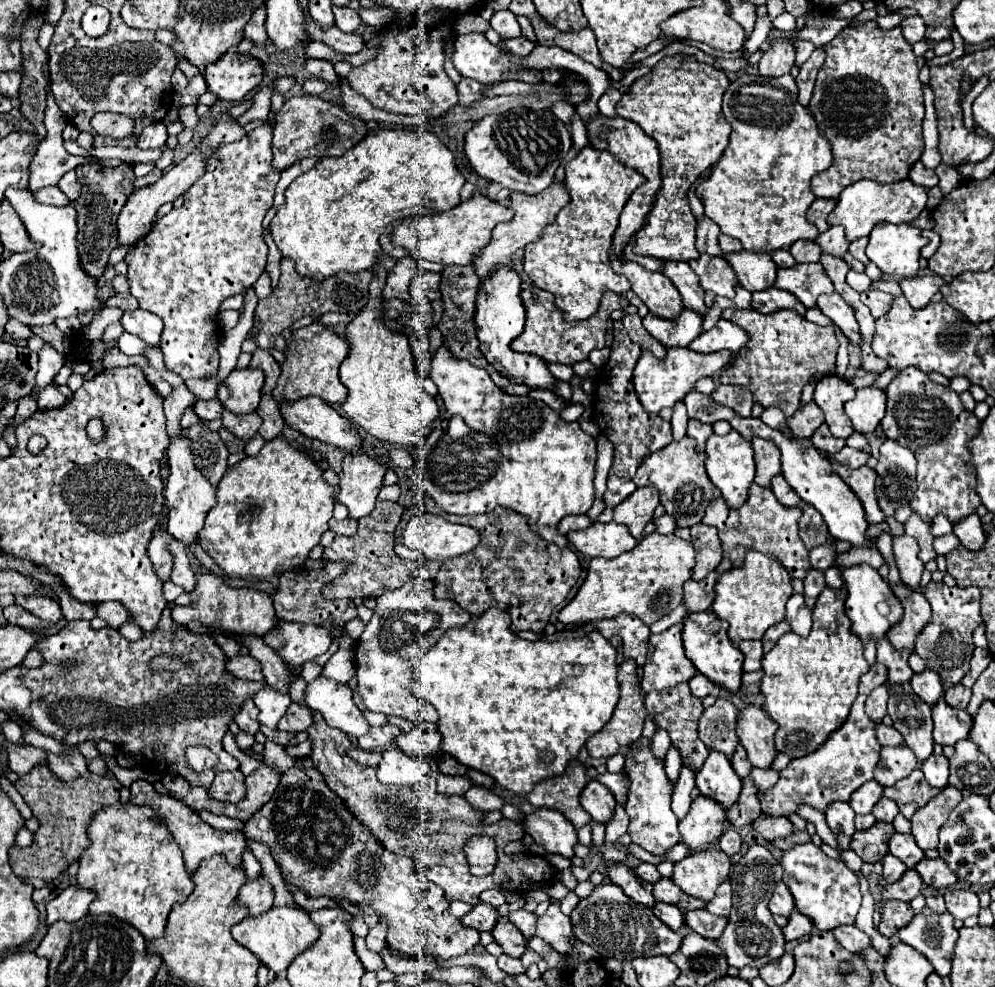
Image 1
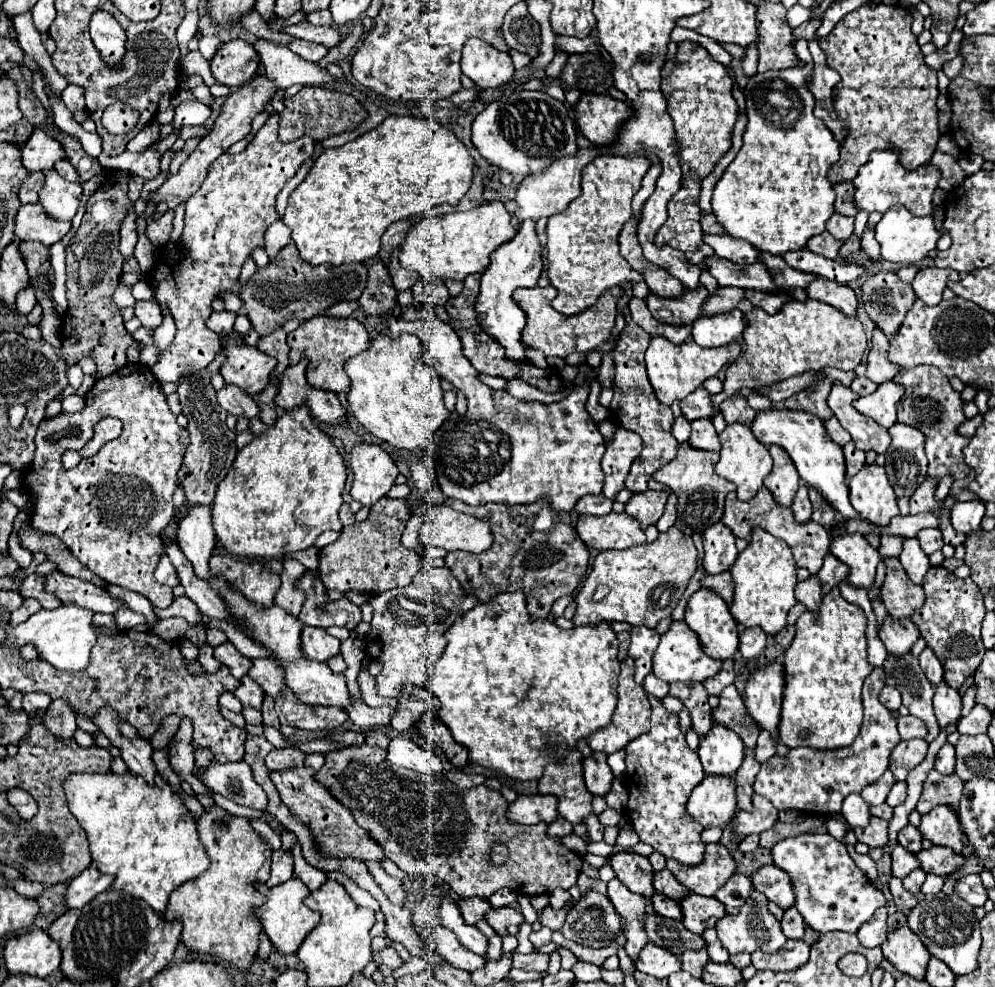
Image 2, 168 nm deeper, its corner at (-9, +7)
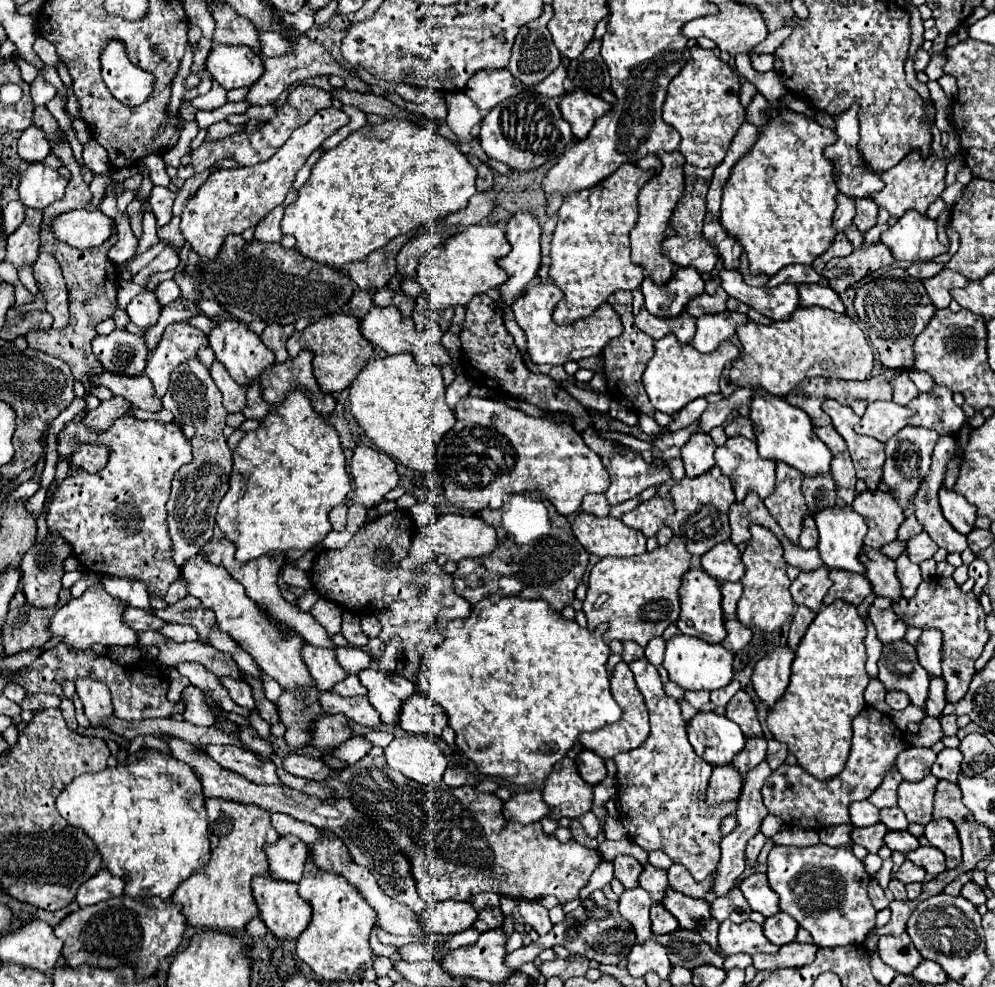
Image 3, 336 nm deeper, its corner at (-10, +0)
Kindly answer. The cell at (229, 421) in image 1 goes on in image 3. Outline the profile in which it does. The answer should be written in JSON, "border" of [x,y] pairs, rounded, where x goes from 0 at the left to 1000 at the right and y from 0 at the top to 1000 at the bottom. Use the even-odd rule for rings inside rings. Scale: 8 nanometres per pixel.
{"border":[[[214,365],[212,381],[224,399],[224,411],[228,413],[228,417],[242,417],[246,411],[246,393],[242,393],[242,389],[236,389],[236,385],[232,385],[232,381],[228,379],[228,375],[220,365]]]}

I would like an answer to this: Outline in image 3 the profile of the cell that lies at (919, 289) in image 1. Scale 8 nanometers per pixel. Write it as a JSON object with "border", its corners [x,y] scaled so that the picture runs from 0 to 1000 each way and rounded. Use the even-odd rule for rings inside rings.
{"border":[[[948,274],[946,278],[928,284],[934,302],[938,304],[938,308],[942,312],[952,312],[956,306],[956,294],[958,292],[970,292],[974,288],[974,284],[964,278],[964,276],[956,276],[956,274]]]}

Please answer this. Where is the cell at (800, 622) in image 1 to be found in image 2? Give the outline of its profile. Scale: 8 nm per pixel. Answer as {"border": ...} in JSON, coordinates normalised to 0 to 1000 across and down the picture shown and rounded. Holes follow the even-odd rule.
{"border":[[[814,585],[812,589],[804,589],[800,593],[800,607],[810,613],[810,617],[818,623],[822,623],[824,611],[826,611],[826,603],[824,603],[824,591],[820,585]]]}

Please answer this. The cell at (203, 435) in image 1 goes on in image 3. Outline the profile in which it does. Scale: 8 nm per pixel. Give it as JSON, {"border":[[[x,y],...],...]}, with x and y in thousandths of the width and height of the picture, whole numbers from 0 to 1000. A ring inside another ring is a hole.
{"border":[[[192,363],[186,369],[180,369],[176,377],[172,377],[172,391],[162,407],[164,413],[176,421],[178,430],[192,430],[198,436],[192,444],[194,466],[176,478],[168,507],[168,531],[176,555],[174,567],[182,575],[192,563],[200,559],[204,551],[208,551],[208,547],[212,547],[218,513],[230,494],[234,466],[224,442],[228,415],[222,409],[220,393],[216,393],[208,371],[204,371],[200,363]]]}

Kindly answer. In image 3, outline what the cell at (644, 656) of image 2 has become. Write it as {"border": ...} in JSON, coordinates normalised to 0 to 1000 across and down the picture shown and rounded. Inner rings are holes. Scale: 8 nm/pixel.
{"border":[[[648,667],[638,669],[632,675],[652,719],[654,744],[642,758],[618,766],[622,794],[620,804],[624,819],[622,831],[628,837],[632,849],[648,863],[664,861],[672,865],[676,873],[690,877],[694,888],[705,894],[717,886],[723,875],[723,853],[727,849],[725,831],[741,821],[741,813],[719,817],[709,813],[715,774],[698,766],[698,760],[690,750],[688,729],[680,709],[668,703],[660,677]]]}

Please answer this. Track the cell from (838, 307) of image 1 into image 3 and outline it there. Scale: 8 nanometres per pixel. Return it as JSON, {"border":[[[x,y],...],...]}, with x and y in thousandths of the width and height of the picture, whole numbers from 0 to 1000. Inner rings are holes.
{"border":[[[825,288],[803,290],[803,310],[807,312],[823,310],[823,312],[833,312],[837,316],[845,316],[845,318],[849,316],[849,310],[843,298],[839,298],[833,290],[825,290]]]}

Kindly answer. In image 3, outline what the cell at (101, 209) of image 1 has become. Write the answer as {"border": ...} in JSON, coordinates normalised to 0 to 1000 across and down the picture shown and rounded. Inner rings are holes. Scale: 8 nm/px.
{"border":[[[53,209],[43,213],[43,225],[41,225],[41,253],[49,255],[51,259],[55,259],[55,263],[59,265],[65,286],[67,286],[67,298],[69,298],[69,328],[61,334],[33,334],[25,340],[29,353],[33,355],[41,355],[49,361],[61,363],[63,367],[67,367],[71,371],[73,383],[81,385],[85,379],[102,379],[104,371],[99,369],[99,365],[91,359],[91,344],[97,340],[95,336],[95,328],[104,326],[108,322],[114,322],[116,316],[116,300],[118,300],[118,270],[114,265],[110,265],[108,255],[110,251],[118,245],[118,235],[112,239],[112,243],[108,243],[106,247],[102,247],[99,251],[93,253],[75,253],[69,251],[63,245],[53,243],[51,239],[51,219],[53,219]]]}

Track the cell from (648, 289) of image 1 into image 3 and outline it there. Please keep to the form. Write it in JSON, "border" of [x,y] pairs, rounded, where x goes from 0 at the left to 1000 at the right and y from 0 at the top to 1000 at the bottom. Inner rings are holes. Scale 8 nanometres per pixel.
{"border":[[[682,152],[662,154],[660,160],[666,166],[664,174],[658,180],[654,180],[642,195],[642,225],[634,235],[634,263],[636,263],[636,267],[644,267],[648,272],[650,280],[654,280],[658,288],[668,288],[676,280],[678,267],[666,257],[664,245],[678,237],[678,233],[674,231],[674,219],[680,209],[680,203],[686,199],[686,190],[688,190],[686,166],[688,166],[688,162]]]}

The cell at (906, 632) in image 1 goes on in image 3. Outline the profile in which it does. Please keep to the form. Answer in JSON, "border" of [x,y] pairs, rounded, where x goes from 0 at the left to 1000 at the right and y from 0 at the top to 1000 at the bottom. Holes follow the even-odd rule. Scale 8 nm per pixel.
{"border":[[[867,555],[863,567],[869,573],[869,586],[875,590],[877,600],[881,604],[893,604],[897,610],[906,606],[906,594],[899,584],[899,569],[885,561],[885,557]]]}

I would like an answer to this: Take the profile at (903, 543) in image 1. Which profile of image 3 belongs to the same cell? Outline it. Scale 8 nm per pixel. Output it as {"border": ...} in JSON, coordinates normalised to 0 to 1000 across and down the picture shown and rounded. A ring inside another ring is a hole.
{"border":[[[910,559],[899,567],[899,571],[902,571],[902,586],[906,590],[906,602],[908,602],[908,606],[920,604],[920,598],[926,592],[926,578],[924,578],[924,573],[918,571],[910,563]]]}

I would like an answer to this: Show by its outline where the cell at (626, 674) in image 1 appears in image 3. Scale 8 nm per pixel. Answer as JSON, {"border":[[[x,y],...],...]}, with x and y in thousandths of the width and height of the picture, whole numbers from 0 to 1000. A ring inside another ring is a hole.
{"border":[[[622,671],[618,675],[618,679],[614,681],[614,701],[616,701],[616,707],[618,711],[624,715],[624,729],[618,732],[618,734],[612,734],[612,736],[606,736],[594,744],[586,744],[582,746],[582,752],[586,754],[586,758],[602,764],[606,770],[610,768],[616,768],[618,764],[622,762],[632,762],[632,760],[638,760],[650,746],[652,746],[652,721],[648,717],[648,711],[646,711],[646,705],[644,701],[640,699],[638,695],[638,689],[636,689],[636,681],[632,679],[632,675],[628,671]]]}

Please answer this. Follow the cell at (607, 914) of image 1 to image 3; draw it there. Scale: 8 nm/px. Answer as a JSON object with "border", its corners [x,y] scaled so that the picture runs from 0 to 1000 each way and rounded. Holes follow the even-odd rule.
{"border":[[[682,940],[674,946],[662,948],[660,952],[664,958],[670,960],[676,979],[686,979],[696,983],[707,977],[717,977],[721,981],[727,981],[729,971],[723,965],[719,965],[711,954],[707,954],[703,944]]]}

